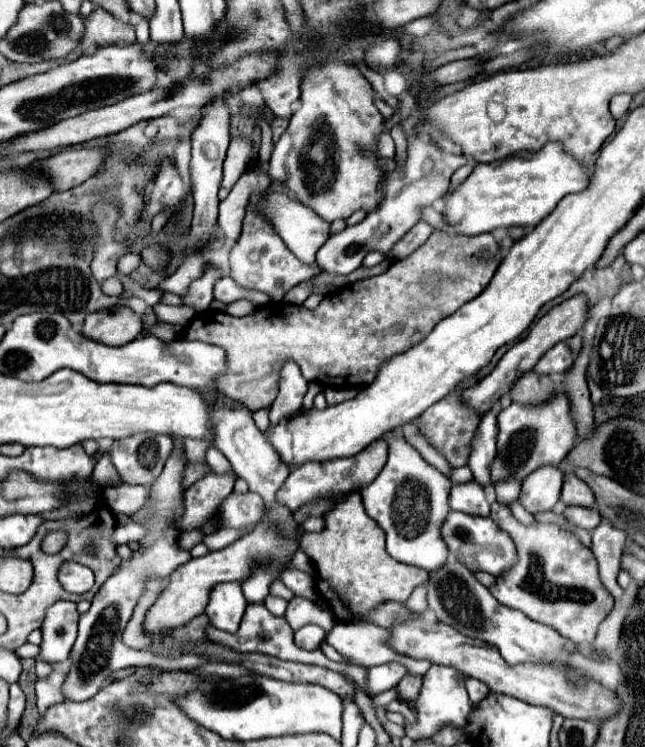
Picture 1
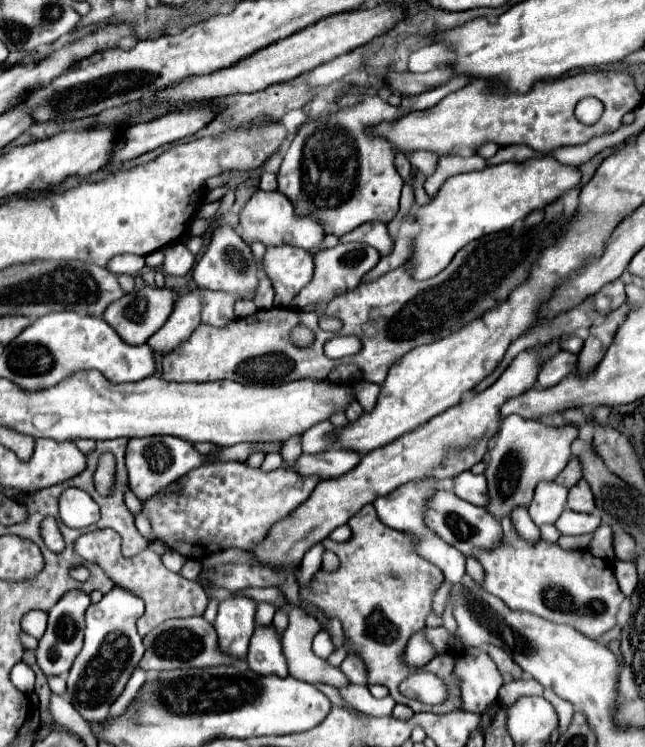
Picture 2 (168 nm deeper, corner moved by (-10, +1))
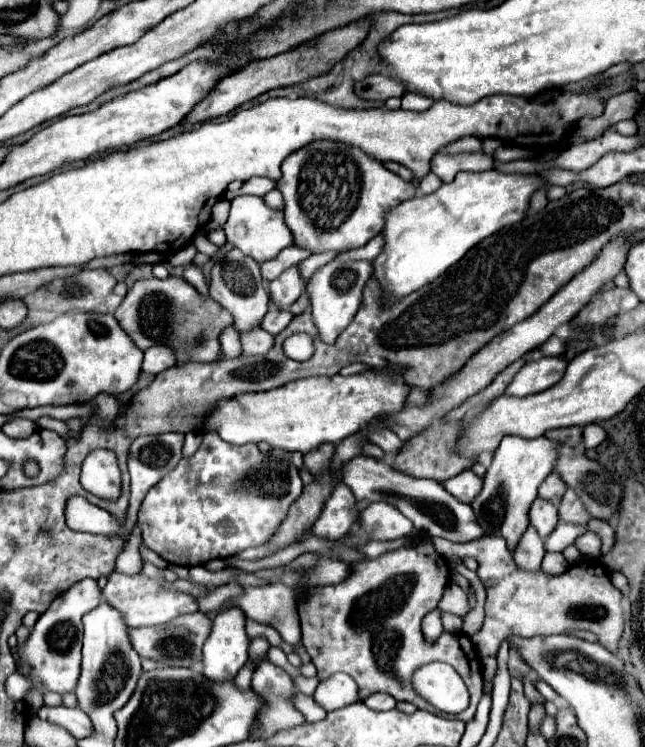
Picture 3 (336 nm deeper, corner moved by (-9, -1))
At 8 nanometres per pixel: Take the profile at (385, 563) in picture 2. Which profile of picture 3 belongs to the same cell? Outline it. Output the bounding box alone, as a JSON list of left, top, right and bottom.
[297,538,483,722]

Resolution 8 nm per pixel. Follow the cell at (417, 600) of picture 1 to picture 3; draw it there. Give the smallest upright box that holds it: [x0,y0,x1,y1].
[439,582,469,616]

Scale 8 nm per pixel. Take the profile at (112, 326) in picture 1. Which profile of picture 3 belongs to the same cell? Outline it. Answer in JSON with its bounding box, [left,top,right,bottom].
[115,276,233,366]

